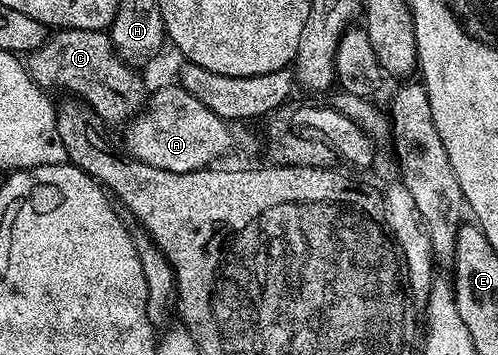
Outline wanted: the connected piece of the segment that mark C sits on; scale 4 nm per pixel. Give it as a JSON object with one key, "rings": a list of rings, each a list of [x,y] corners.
{"rings":[[[56,29],[51,32],[45,38],[44,43],[38,50],[31,52],[27,56],[26,66],[28,68],[28,75],[32,78],[36,84],[44,88],[45,91],[49,93],[57,93],[56,91],[68,91],[64,93],[71,93],[75,98],[79,99],[81,103],[87,103],[91,107],[92,112],[98,116],[101,121],[105,124],[108,123],[120,123],[119,125],[127,124],[129,121],[136,118],[140,114],[145,102],[146,102],[146,90],[144,91],[144,83],[140,80],[141,72],[137,68],[128,66],[123,59],[120,58],[120,55],[114,49],[112,40],[109,39],[109,32],[107,30],[102,31],[91,31],[90,29]]]}

